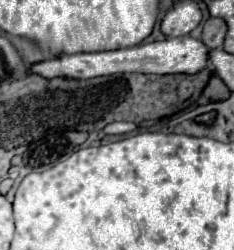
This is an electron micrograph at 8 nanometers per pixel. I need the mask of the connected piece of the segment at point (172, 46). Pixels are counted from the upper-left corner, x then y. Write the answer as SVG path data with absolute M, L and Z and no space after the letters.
M180 36L180 38L166 38L160 42L150 44L138 44L124 50L110 50L110 52L92 52L92 54L72 54L72 56L56 56L46 58L42 62L28 64L26 74L38 74L42 78L96 78L96 76L108 76L108 74L120 74L120 72L142 72L142 74L196 74L202 68L206 68L208 60L208 48L192 38L192 36Z

